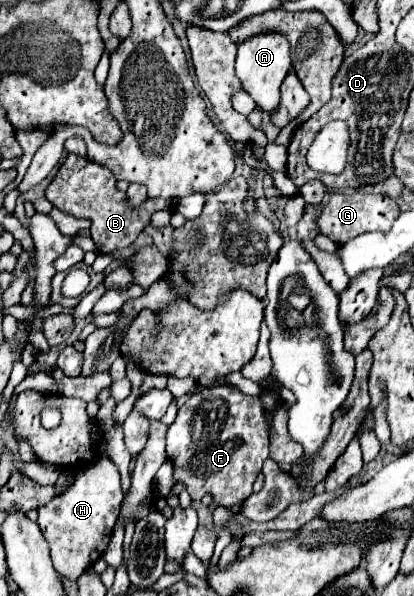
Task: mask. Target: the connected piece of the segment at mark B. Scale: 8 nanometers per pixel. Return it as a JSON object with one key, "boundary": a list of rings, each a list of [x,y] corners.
{"boundary":[[[72,153],[66,157],[62,167],[58,169],[52,183],[46,187],[44,197],[56,209],[60,209],[72,217],[90,219],[92,221],[90,235],[100,253],[116,253],[118,249],[128,247],[138,237],[138,233],[150,223],[150,215],[154,211],[172,209],[172,201],[152,201],[152,199],[146,199],[140,207],[130,207],[128,195],[124,191],[116,189],[116,179],[106,167],[102,167],[86,157],[76,157]]]}

